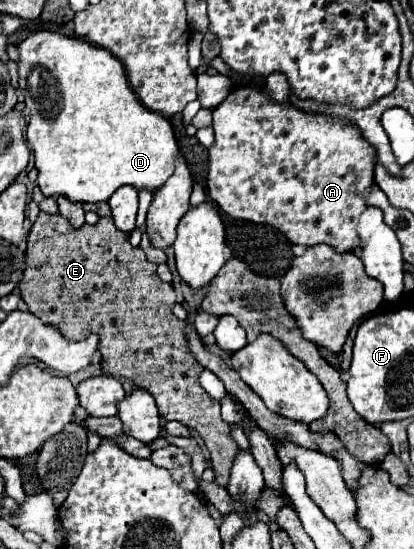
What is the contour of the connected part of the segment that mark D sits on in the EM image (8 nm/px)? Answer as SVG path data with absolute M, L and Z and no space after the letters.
M36 30L32 34L28 34L26 40L22 40L18 46L18 90L24 94L24 104L30 108L30 122L28 122L28 130L26 130L26 140L30 142L32 150L34 150L34 158L36 158L36 168L38 168L38 186L42 190L44 196L66 196L72 202L106 202L116 188L124 186L124 184L132 184L140 188L150 188L156 190L158 186L162 186L174 172L174 160L178 156L178 144L172 132L170 122L148 110L146 106L142 106L134 92L130 90L124 66L120 64L118 58L114 58L108 50L94 46L82 38L68 38L64 34L58 32L50 32L50 30Z

